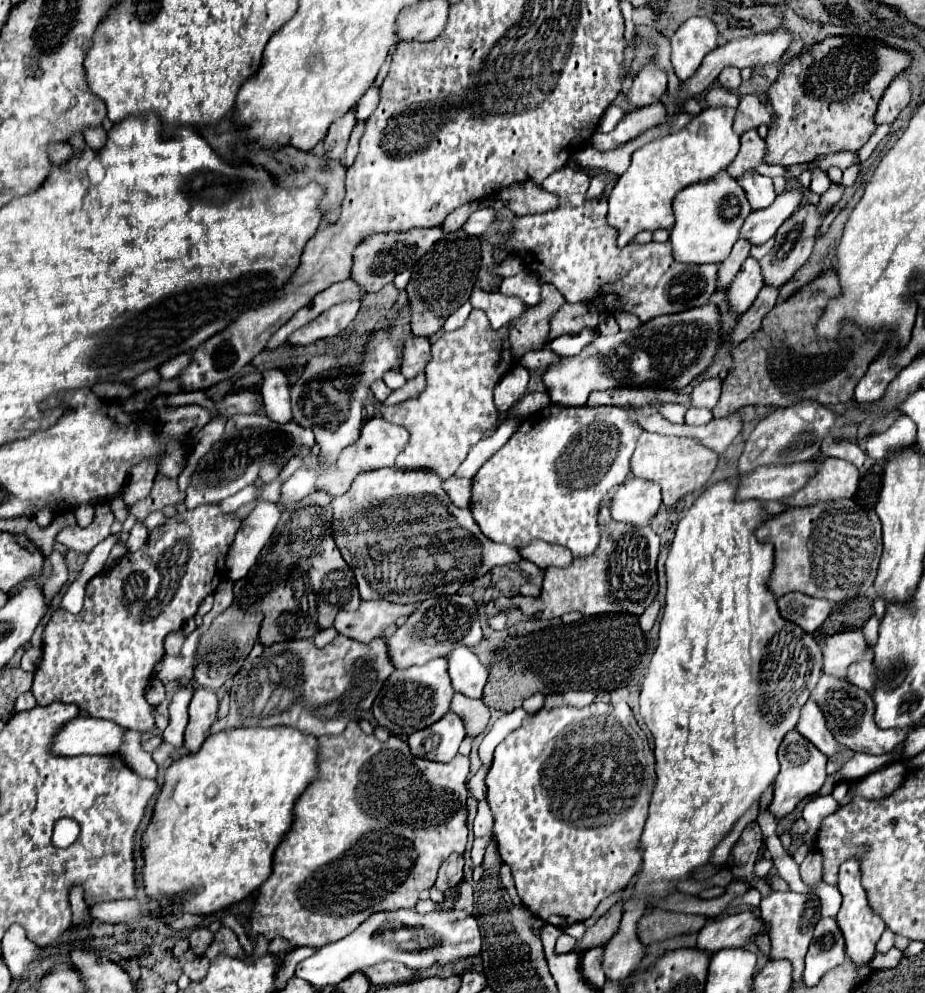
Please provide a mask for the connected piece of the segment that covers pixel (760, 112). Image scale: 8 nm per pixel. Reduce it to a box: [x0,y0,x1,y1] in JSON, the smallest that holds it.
[735,96,773,134]

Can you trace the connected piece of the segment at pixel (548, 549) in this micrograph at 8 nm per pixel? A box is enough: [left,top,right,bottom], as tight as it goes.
[519,540,571,568]

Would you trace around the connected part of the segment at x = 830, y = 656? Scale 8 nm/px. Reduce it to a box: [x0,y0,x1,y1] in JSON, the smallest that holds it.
[819,630,869,678]

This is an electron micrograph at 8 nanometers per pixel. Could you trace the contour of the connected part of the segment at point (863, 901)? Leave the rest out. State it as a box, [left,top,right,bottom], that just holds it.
[837,858,885,966]

